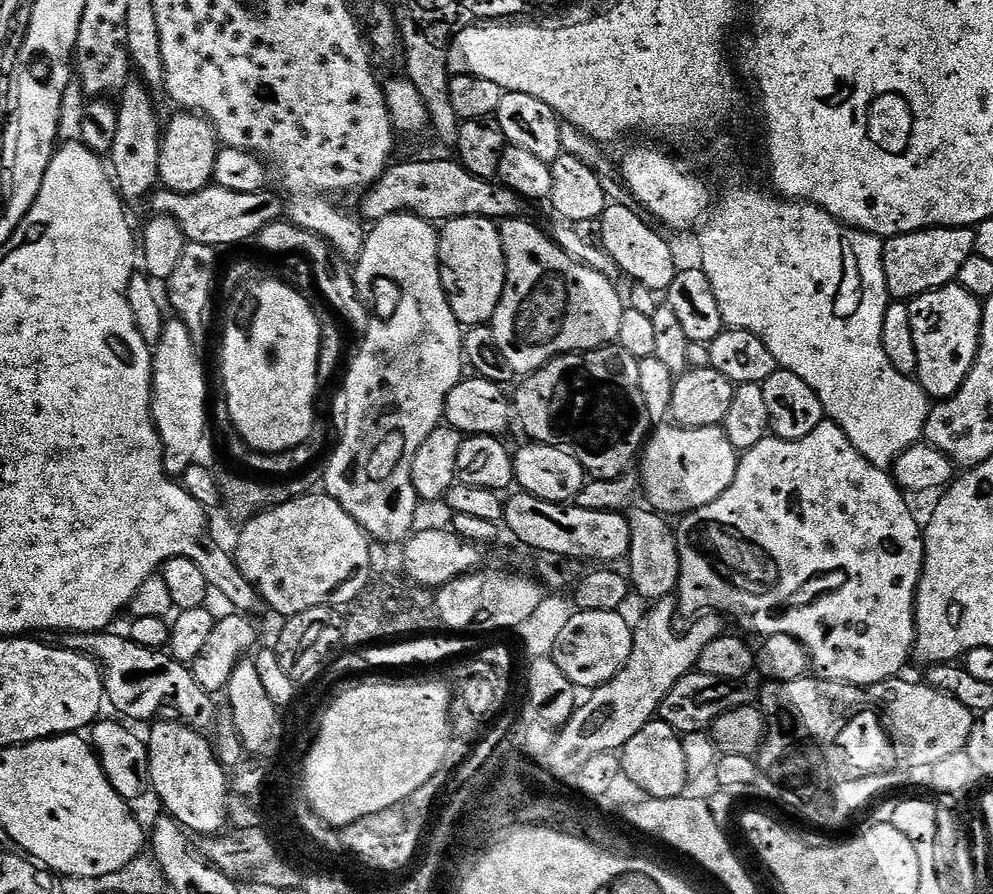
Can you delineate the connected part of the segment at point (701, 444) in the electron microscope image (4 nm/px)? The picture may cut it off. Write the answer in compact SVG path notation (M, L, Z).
M667 426L649 435L638 464L639 483L649 509L665 517L683 517L718 498L734 482L738 463L736 447L726 438L723 427L681 428Z

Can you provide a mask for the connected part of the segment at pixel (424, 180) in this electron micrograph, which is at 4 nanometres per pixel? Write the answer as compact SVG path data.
M408 160L405 164L389 163L387 170L359 197L359 215L368 222L392 216L395 212L410 212L433 222L467 216L481 216L487 220L503 222L521 215L522 197L518 193L497 186L493 181L478 178L470 174L470 170L466 170L463 164L452 160Z

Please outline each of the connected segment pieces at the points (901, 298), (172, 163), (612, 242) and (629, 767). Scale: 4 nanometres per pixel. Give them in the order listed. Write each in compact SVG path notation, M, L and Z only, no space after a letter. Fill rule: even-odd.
M924 228L920 232L907 232L901 236L890 236L884 240L884 273L886 274L886 286L888 287L889 297L896 302L911 302L916 297L932 292L935 288L945 288L956 280L958 270L962 270L962 262L966 262L966 258L970 258L974 254L974 238L975 231L972 228Z
M187 110L177 113L160 137L159 183L169 192L197 192L213 183L214 162L222 145L207 116Z
M609 203L608 209L600 215L598 243L610 258L619 266L625 277L637 280L644 288L652 292L667 293L670 282L674 282L678 271L676 256L672 248L635 212L635 207Z
M654 718L650 723L634 734L630 742L620 751L621 775L640 788L649 799L673 800L683 795L690 773L685 760L685 752L681 737L659 718Z

